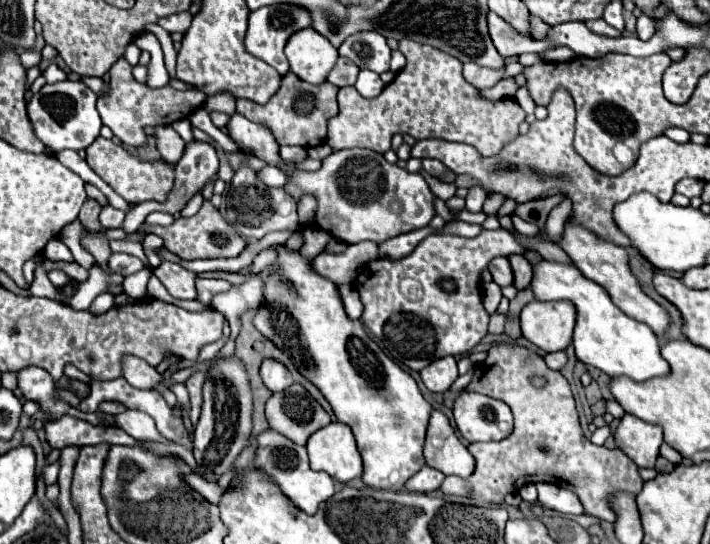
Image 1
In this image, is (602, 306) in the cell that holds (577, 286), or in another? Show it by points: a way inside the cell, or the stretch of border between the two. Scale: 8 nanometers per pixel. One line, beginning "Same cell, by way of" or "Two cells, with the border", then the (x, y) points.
Same cell, by way of (595, 301)

